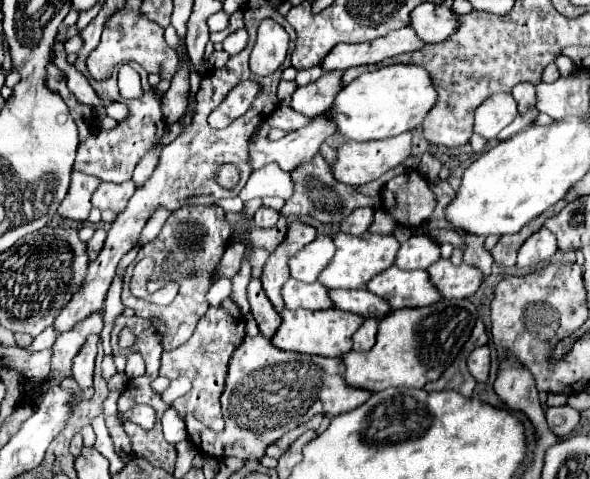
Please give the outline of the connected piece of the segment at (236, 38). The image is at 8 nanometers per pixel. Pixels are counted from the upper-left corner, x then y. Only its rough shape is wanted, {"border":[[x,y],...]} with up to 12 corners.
{"border":[[237,29],[223,41],[229,55],[237,55],[249,35]]}

